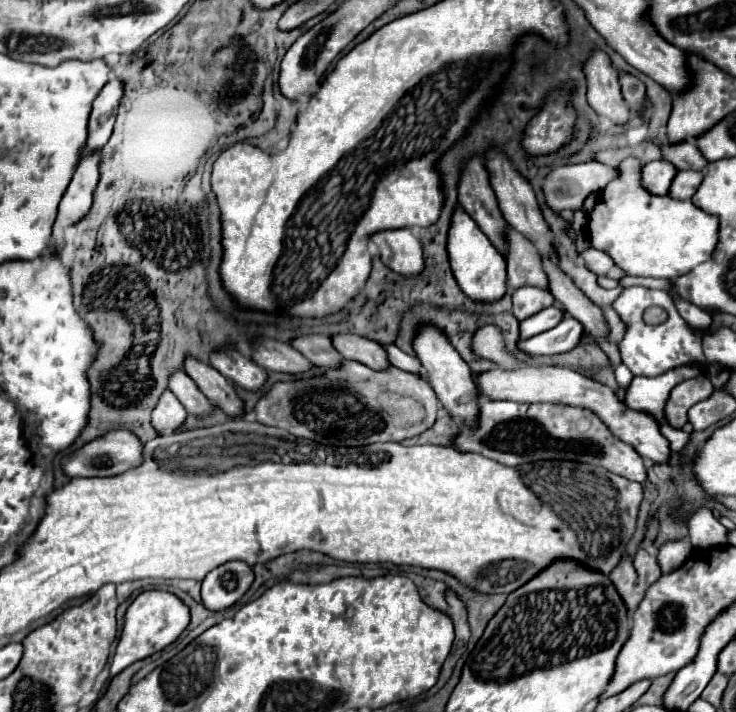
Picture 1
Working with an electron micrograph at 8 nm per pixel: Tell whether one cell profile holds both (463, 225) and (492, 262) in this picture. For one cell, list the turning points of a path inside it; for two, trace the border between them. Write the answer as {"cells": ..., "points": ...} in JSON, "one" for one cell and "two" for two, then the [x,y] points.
{"cells":"one","points":[[484,259]]}

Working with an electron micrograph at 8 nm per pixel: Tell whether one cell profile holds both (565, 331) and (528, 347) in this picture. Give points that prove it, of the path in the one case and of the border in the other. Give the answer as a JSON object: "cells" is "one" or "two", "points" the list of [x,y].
{"cells":"one","points":[[546,337]]}

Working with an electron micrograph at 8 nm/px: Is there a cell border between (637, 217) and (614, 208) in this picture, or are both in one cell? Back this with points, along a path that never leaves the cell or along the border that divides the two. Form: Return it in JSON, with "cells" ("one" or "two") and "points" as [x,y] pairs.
{"cells":"one","points":[[625,212]]}

